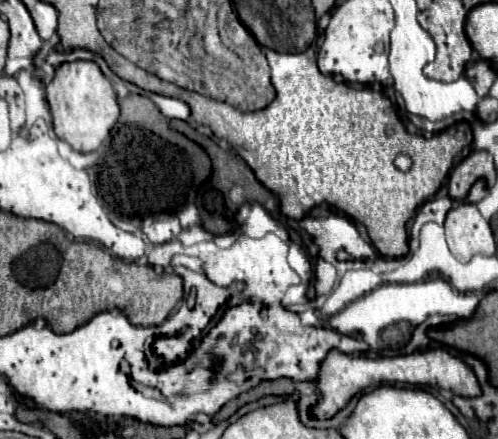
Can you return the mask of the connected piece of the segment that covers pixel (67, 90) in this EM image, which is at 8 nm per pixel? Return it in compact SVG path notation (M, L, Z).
M93 61L63 63L55 73L55 79L47 85L47 101L57 137L67 141L79 153L97 151L119 117L115 89Z

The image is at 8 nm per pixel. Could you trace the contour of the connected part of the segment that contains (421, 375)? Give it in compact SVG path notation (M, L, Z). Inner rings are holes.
M331 349L319 365L319 375L317 375L315 385L321 393L321 399L311 409L311 415L315 419L329 419L339 409L343 409L355 393L359 393L365 387L377 385L377 383L431 385L431 387L447 389L447 391L451 391L455 395L463 395L463 397L477 397L481 393L473 369L467 367L461 359L449 355L445 349L431 349L431 351L423 351L423 353L413 353L413 355L377 357L377 359L351 357L351 355L337 351L337 349Z

